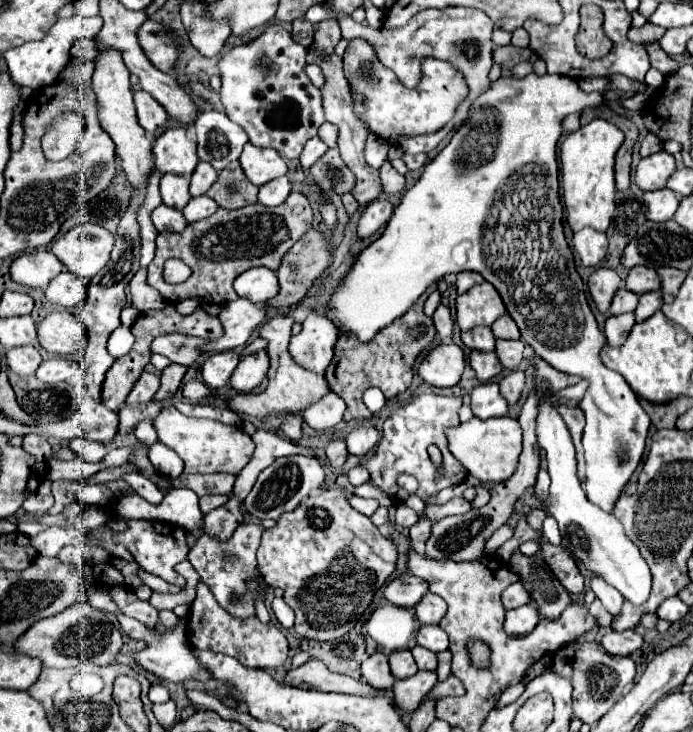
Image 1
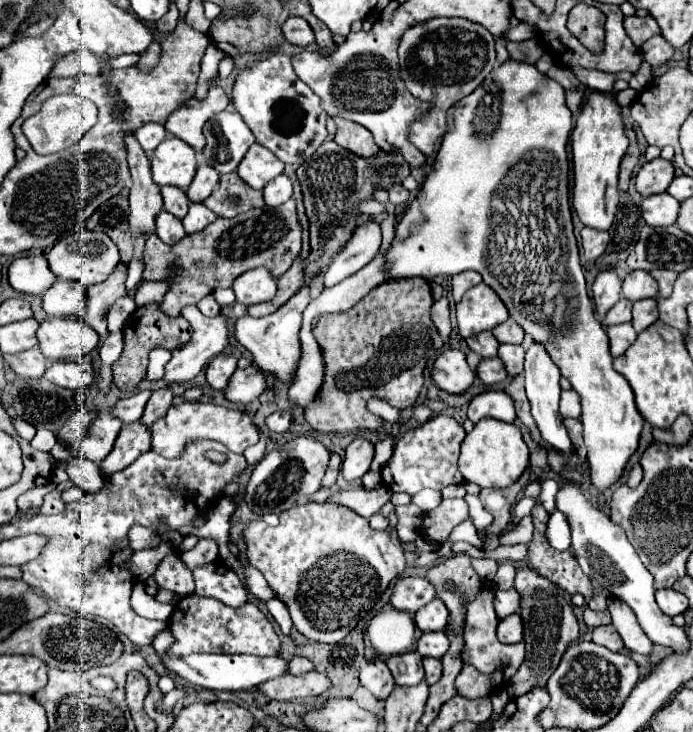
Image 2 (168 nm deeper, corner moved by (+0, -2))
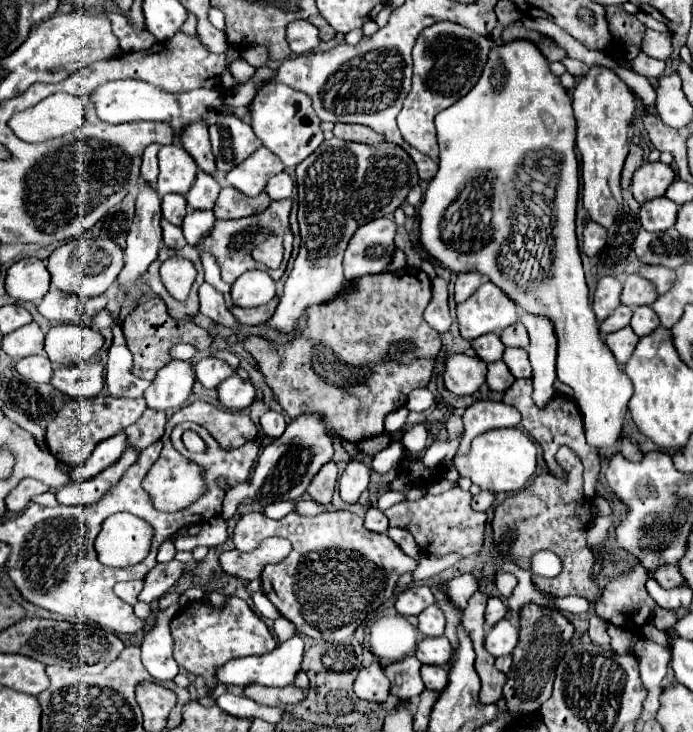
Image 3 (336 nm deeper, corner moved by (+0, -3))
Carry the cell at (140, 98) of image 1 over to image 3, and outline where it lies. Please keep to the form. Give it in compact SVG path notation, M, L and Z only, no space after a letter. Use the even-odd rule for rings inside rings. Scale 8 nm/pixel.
M150 144L144 150L144 156L142 156L142 174L140 174L140 178L142 178L144 184L148 184L152 188L154 188L156 178L158 178L158 156L156 156L158 150L160 150L158 144Z

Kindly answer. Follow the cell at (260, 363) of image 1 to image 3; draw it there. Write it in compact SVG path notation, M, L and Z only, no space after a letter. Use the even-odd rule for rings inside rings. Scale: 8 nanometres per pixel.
M232 374L218 386L218 400L228 410L246 410L252 406L256 390L248 380L242 380L238 374Z

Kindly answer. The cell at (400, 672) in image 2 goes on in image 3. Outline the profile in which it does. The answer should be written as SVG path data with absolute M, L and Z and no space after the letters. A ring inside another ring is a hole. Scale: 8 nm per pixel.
M414 656L392 662L386 668L386 676L390 680L390 694L398 700L418 698L424 690L424 682L420 678L420 662Z

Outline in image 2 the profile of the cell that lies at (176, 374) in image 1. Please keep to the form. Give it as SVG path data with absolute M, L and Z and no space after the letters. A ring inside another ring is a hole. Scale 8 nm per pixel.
M160 387L160 389L156 389L154 393L152 393L152 397L148 399L148 403L146 403L146 409L144 409L144 415L142 415L142 423L144 425L152 425L156 419L160 419L166 411L168 411L168 407L172 405L172 389L170 387Z

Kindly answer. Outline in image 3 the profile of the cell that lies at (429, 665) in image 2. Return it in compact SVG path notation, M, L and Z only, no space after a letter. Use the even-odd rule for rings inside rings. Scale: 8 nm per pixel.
M422 666L422 680L428 690L442 692L448 686L448 672L444 666Z

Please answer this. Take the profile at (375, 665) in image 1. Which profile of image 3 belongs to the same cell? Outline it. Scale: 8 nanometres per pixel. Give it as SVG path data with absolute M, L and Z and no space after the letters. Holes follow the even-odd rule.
M378 662L370 664L368 668L362 668L358 672L358 678L354 682L354 694L366 702L386 702L390 690L390 682Z

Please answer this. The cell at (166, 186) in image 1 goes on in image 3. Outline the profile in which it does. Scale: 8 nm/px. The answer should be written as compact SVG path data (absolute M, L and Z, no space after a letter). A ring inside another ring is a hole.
M164 194L162 196L162 216L172 222L174 226L180 226L184 220L184 214L188 212L186 198L180 194Z

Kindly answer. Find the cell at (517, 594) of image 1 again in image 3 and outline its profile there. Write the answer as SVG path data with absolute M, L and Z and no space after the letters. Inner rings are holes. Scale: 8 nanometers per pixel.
M488 598L488 606L486 606L486 612L484 612L486 626L492 628L496 622L500 622L506 616L506 612L508 612L506 604L500 598Z

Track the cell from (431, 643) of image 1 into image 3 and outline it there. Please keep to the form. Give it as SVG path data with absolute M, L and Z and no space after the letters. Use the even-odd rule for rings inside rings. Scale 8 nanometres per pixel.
M446 636L440 638L424 638L416 648L416 658L422 664L434 664L434 666L446 666L452 656L452 644Z

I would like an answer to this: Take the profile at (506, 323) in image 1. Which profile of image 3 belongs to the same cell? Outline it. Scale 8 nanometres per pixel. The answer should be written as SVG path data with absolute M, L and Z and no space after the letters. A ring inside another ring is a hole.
M520 322L508 326L502 334L500 334L502 342L506 346L514 346L514 348L528 348L528 332L524 330L524 326L520 326Z

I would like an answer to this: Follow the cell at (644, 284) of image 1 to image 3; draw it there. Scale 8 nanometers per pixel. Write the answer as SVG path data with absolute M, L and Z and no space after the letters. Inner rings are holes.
M630 274L624 282L624 290L622 290L622 304L636 308L636 306L650 306L654 300L658 298L654 284L640 278L638 274Z

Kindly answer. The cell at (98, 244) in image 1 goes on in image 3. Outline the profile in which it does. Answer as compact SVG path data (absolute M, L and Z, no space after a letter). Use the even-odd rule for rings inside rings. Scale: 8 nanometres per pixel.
M74 238L74 240L58 246L52 252L50 262L48 262L52 286L66 294L80 296L80 300L88 300L88 298L104 294L114 284L114 280L118 278L122 268L124 268L122 248L108 238L90 238L90 240Z

